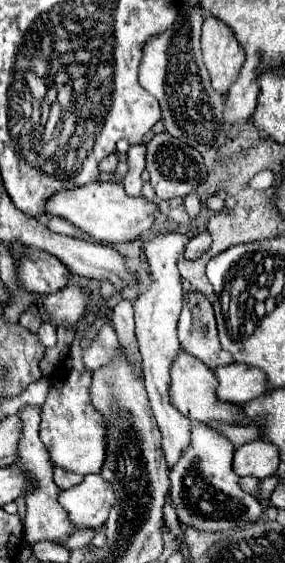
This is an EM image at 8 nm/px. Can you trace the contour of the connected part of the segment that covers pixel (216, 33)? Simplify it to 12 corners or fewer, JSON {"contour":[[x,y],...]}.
{"contour":[[203,22],[203,62],[225,94],[239,76],[243,48],[229,26]]}

